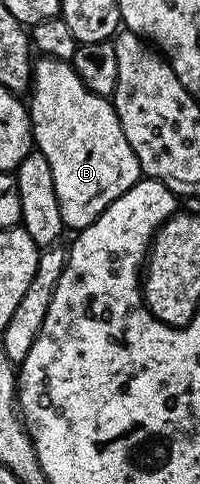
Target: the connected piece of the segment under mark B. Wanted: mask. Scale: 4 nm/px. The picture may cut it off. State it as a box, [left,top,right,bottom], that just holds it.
[31,58,140,228]

